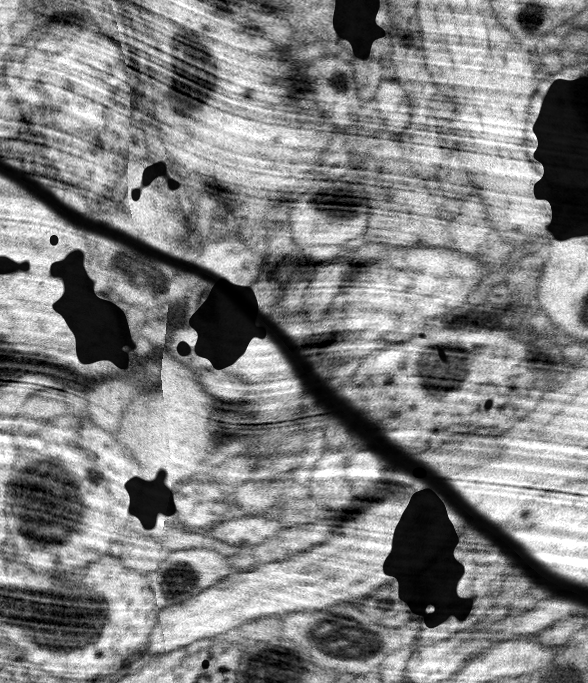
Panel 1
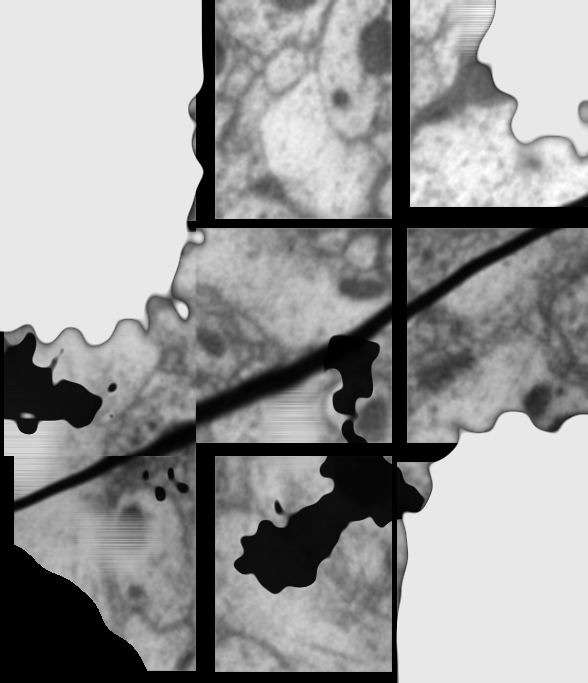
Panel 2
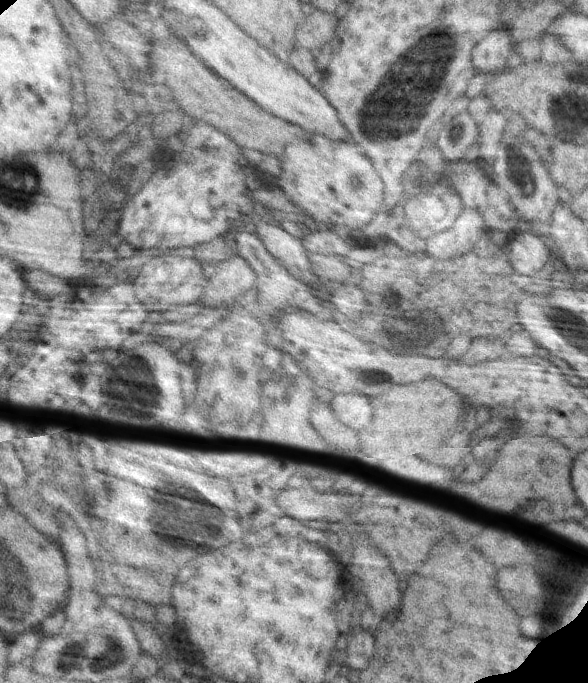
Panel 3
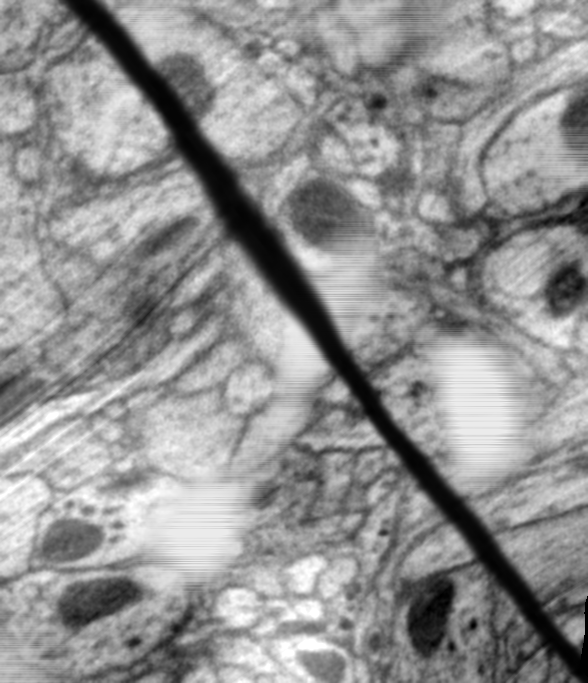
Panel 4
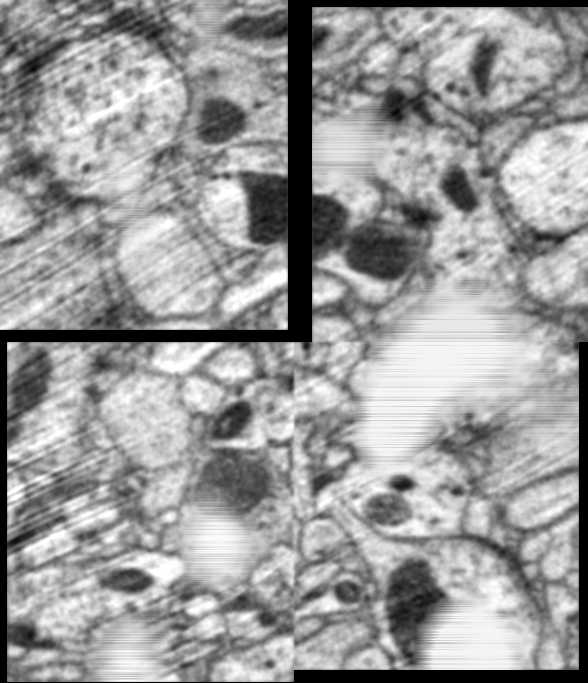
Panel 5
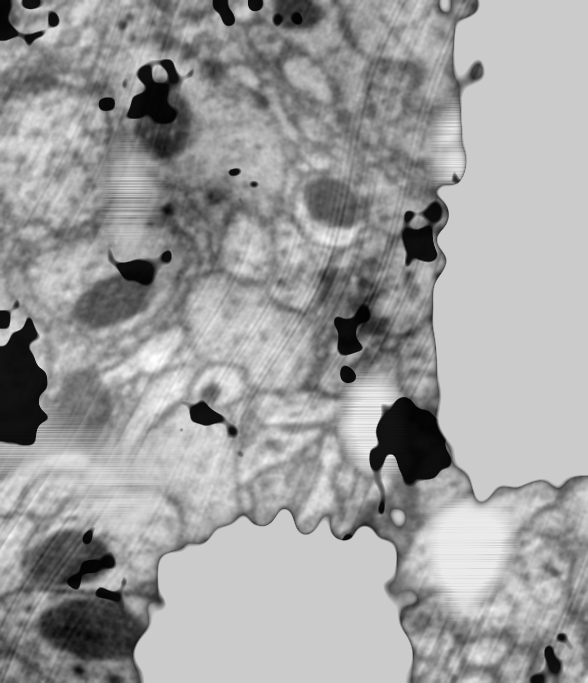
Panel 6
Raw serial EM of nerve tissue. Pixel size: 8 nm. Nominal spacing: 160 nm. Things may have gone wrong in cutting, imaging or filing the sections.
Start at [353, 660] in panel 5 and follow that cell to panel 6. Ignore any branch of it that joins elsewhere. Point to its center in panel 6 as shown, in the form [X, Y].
[483, 651]

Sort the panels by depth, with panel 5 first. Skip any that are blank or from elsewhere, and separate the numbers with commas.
5, 3, 4, 6, 1, 2

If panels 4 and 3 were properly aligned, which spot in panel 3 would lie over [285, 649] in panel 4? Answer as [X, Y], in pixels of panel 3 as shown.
[533, 191]

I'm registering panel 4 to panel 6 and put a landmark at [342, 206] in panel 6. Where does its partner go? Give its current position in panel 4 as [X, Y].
[329, 220]

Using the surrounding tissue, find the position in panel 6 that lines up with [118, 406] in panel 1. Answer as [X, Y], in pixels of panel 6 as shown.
[133, 457]

